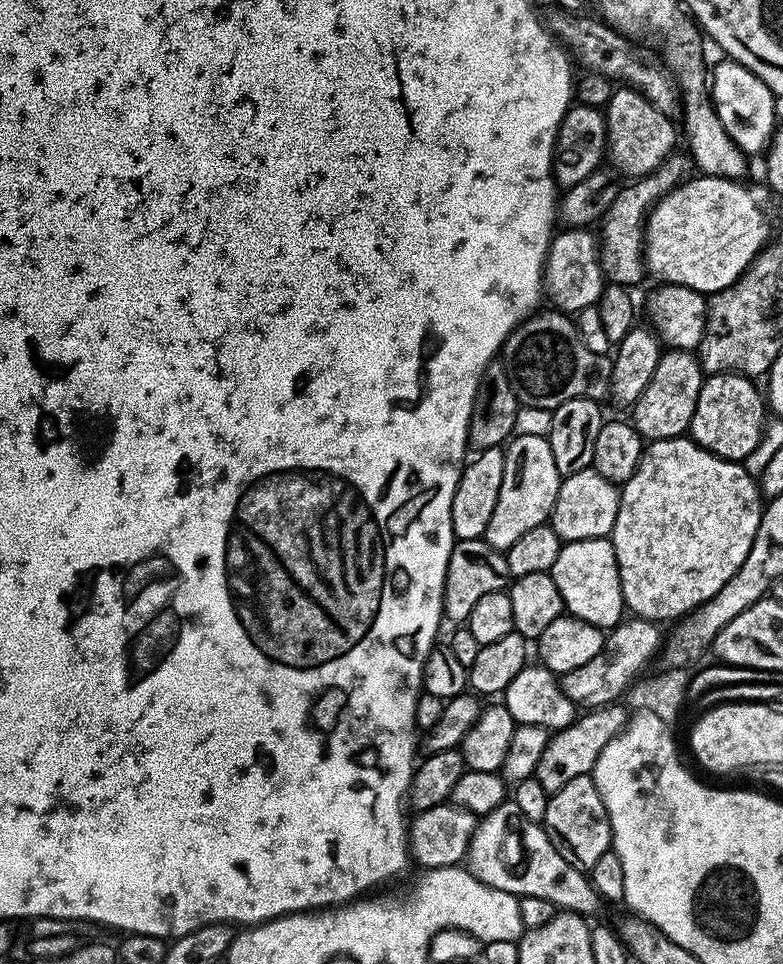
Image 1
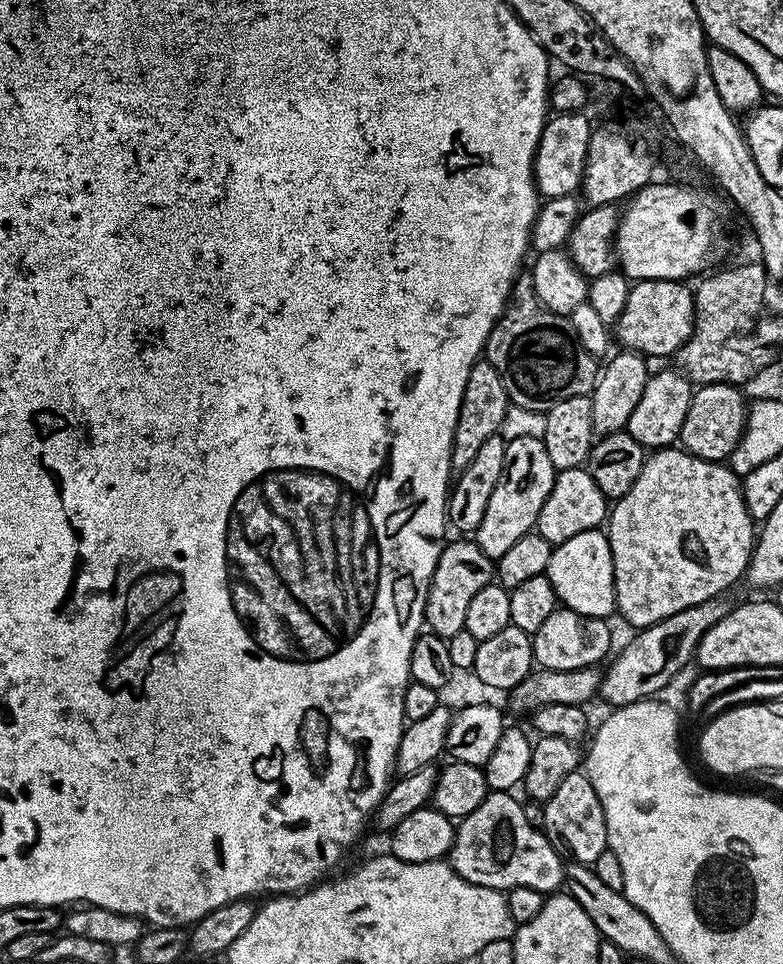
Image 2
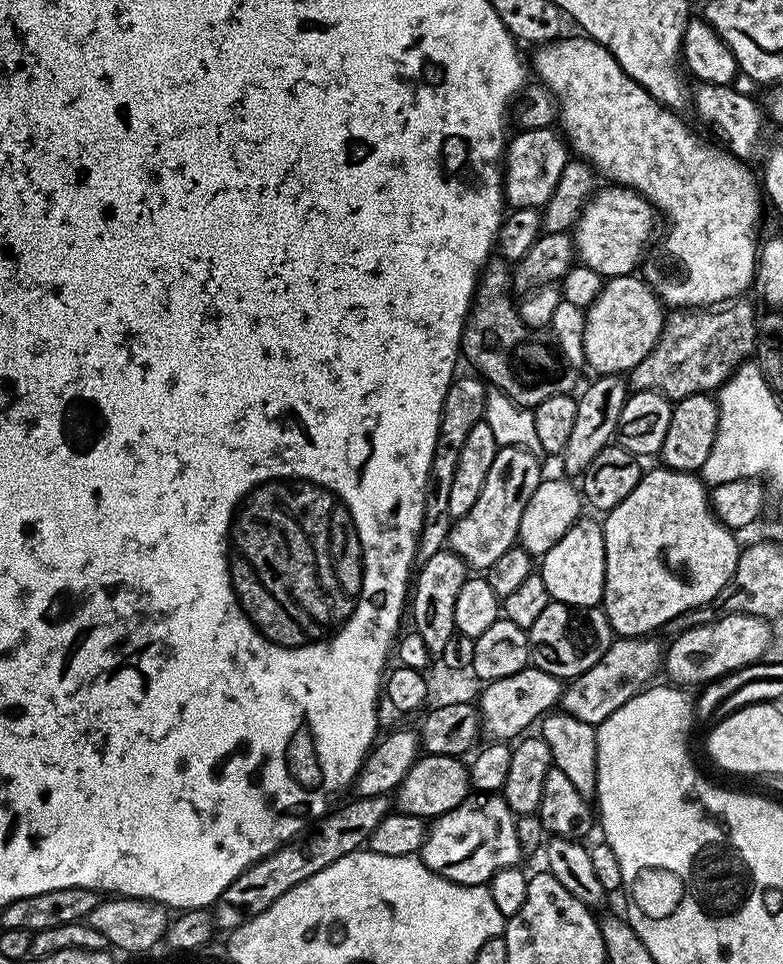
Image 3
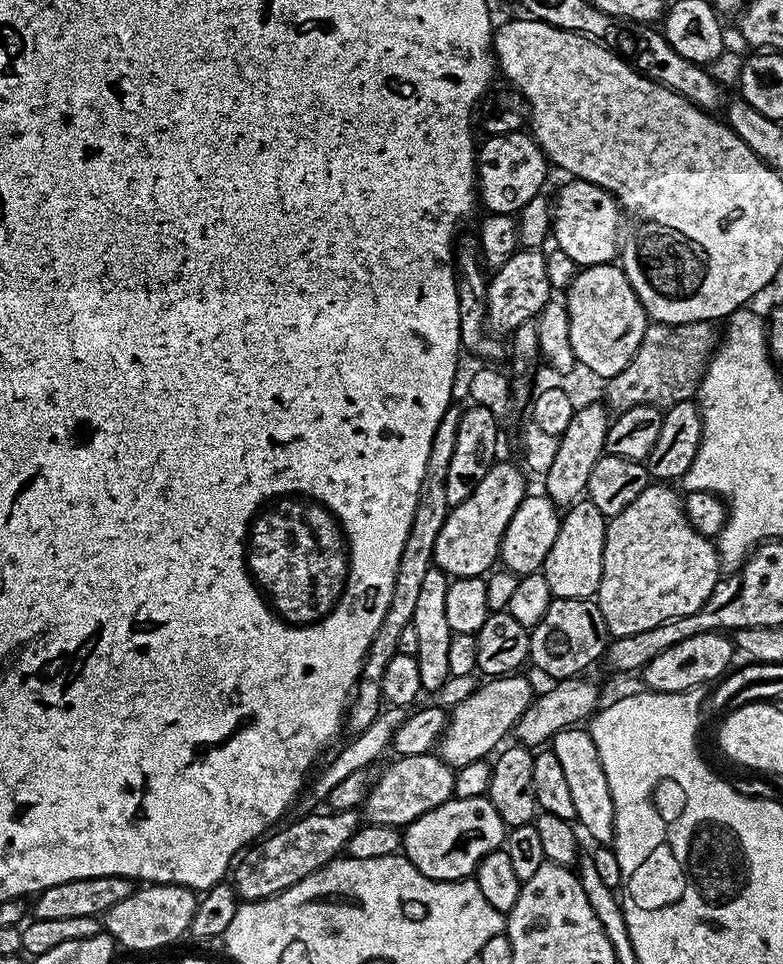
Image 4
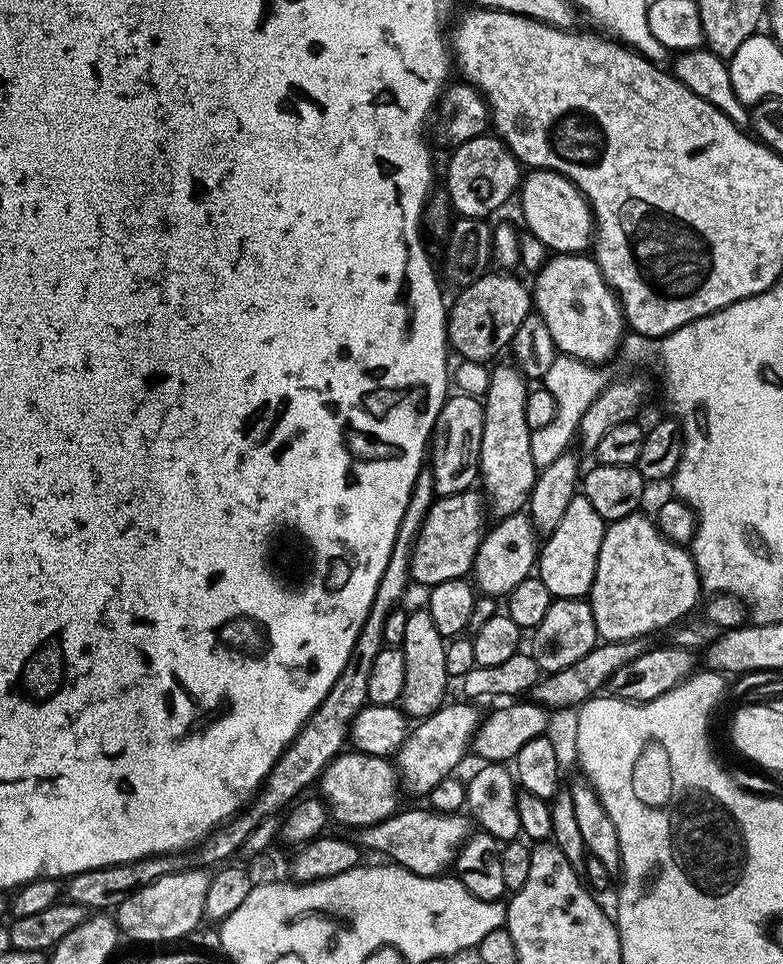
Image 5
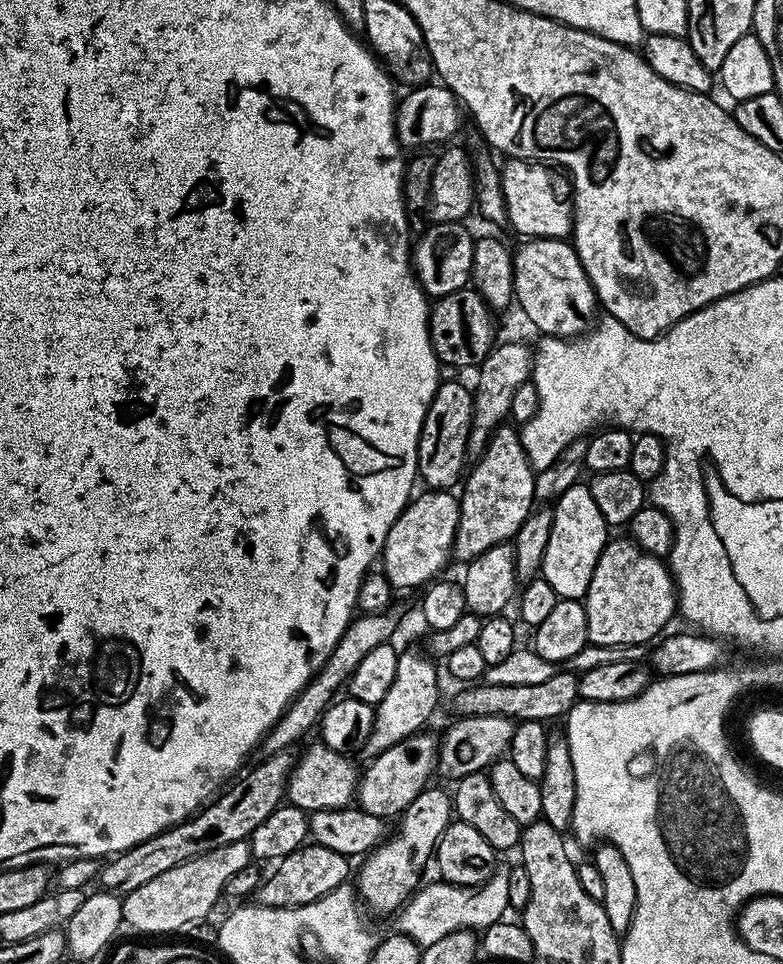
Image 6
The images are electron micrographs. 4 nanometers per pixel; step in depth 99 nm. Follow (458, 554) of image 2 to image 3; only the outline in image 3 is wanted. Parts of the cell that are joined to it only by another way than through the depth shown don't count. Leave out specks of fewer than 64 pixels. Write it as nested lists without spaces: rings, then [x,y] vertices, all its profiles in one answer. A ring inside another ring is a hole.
[[[441,550],[438,554],[427,557],[423,563],[419,565],[418,579],[410,596],[410,620],[412,616],[416,623],[413,624],[414,631],[422,634],[422,642],[426,642],[429,653],[438,654],[446,650],[447,640],[456,631],[454,602],[458,599],[458,590],[462,590],[462,586],[468,581],[470,569],[463,557],[451,550]]]

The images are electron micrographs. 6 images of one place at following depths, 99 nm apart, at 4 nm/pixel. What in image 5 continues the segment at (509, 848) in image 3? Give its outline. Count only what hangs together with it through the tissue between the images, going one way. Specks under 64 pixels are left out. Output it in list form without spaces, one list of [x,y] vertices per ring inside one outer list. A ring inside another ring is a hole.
[[[398,810],[388,819],[361,829],[358,842],[363,849],[378,850],[393,863],[419,876],[441,875],[449,869],[457,853],[472,833],[471,819],[462,812],[443,813],[426,810]]]

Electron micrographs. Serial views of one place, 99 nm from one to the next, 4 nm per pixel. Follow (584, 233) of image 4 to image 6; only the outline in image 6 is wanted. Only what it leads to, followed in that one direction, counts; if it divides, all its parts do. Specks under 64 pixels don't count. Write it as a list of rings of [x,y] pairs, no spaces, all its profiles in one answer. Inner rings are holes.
[[[508,158],[499,169],[508,224],[524,238],[559,240],[572,230],[572,186],[563,171],[544,162]]]

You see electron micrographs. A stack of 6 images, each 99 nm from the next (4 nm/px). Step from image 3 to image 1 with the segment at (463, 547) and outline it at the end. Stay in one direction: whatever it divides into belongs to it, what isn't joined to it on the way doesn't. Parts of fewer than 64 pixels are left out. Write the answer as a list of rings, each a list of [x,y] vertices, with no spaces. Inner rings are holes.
[[[513,435],[507,441],[504,453],[504,473],[502,490],[498,490],[498,506],[494,506],[494,514],[486,526],[483,540],[505,553],[510,546],[514,546],[514,542],[518,542],[518,538],[522,538],[522,534],[526,534],[526,530],[534,530],[534,526],[545,523],[552,515],[561,479],[558,466],[554,466],[554,450],[550,450],[547,435]]]

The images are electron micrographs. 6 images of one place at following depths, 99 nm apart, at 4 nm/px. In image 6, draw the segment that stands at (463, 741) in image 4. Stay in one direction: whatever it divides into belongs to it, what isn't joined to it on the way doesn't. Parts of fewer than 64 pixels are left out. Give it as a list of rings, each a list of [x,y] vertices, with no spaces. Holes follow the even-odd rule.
[[[421,730],[416,735],[390,746],[382,754],[371,757],[368,769],[363,769],[356,786],[358,807],[366,814],[383,818],[399,817],[401,812],[418,798],[418,794],[429,787],[432,771],[438,768],[438,740],[428,730]]]

